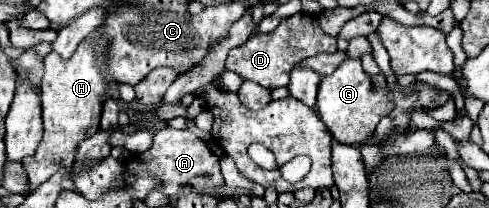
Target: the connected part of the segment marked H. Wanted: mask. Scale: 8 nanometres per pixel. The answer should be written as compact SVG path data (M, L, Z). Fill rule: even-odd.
M83 39L75 53L65 61L55 51L45 57L45 75L41 83L41 103L43 103L43 139L33 157L23 159L23 167L29 171L31 191L45 183L61 167L71 167L75 159L75 149L79 141L95 135L99 131L99 119L103 111L103 97L109 91L109 83L103 79L97 63L95 43Z

